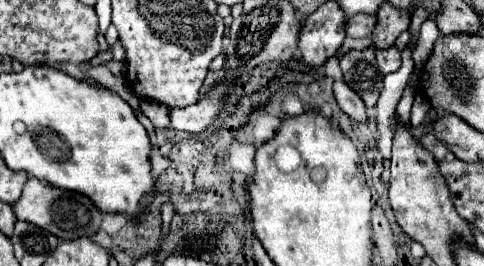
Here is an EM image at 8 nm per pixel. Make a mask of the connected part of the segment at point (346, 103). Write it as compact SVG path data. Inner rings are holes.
M336 80L334 82L334 96L338 106L342 108L342 112L346 112L354 122L358 124L366 124L368 122L368 114L366 114L366 106L360 100L360 96L356 92L352 92L344 80Z

